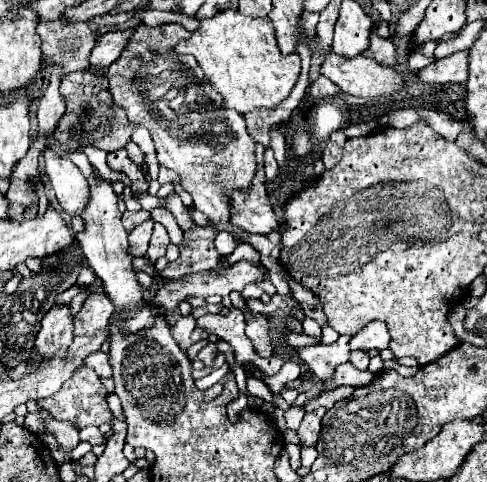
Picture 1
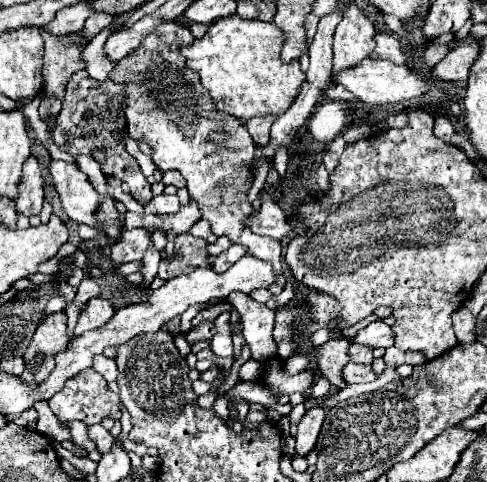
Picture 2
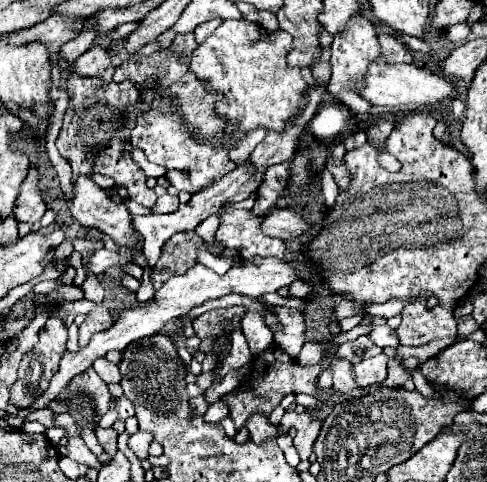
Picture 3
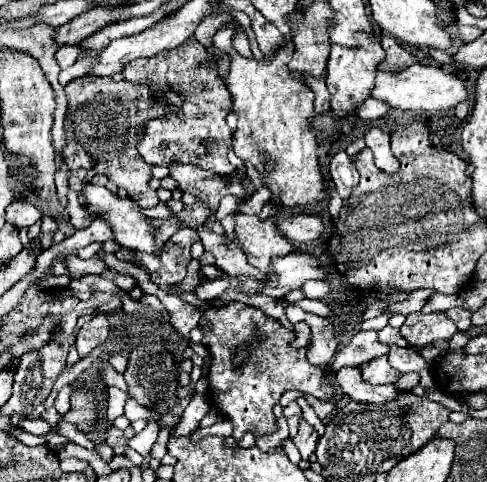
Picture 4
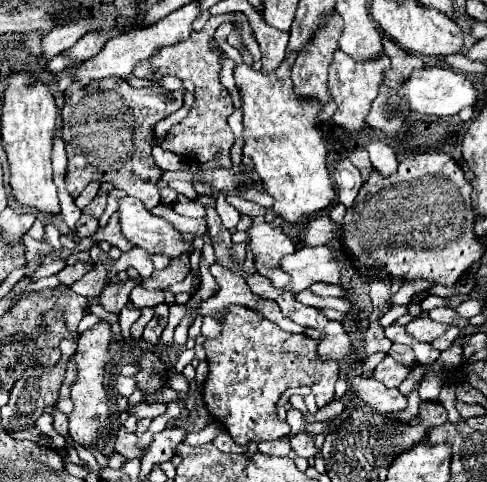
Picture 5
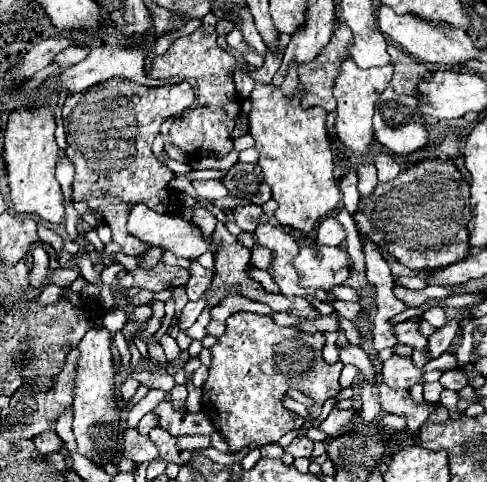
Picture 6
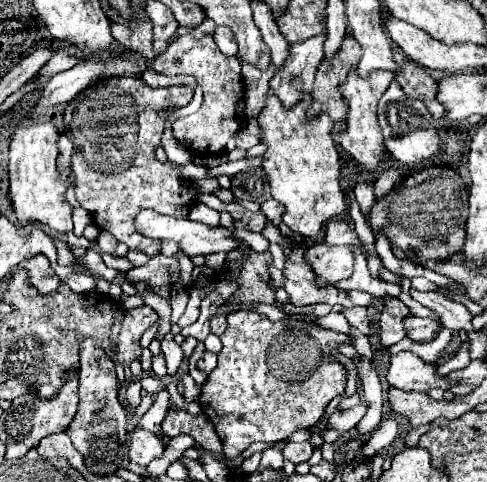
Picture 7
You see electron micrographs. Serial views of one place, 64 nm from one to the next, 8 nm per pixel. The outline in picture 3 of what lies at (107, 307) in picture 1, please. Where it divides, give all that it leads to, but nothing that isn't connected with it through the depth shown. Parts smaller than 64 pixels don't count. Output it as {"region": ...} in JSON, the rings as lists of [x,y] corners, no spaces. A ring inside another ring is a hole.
{"region":[[[94,304],[94,308],[88,312],[86,320],[80,326],[80,346],[88,344],[90,336],[98,330],[106,330],[112,326],[112,314],[104,304]]]}

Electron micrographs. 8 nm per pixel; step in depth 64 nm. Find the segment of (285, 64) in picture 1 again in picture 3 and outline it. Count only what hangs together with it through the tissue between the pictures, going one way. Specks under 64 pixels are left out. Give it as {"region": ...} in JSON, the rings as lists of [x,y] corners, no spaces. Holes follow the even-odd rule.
{"region":[[[224,20],[198,48],[192,52],[190,70],[204,82],[210,92],[220,92],[226,100],[216,102],[216,112],[226,114],[240,130],[264,126],[282,130],[286,118],[300,110],[300,98],[308,88],[300,76],[300,68],[286,64],[292,36],[284,30],[264,32],[260,24],[248,20]]]}

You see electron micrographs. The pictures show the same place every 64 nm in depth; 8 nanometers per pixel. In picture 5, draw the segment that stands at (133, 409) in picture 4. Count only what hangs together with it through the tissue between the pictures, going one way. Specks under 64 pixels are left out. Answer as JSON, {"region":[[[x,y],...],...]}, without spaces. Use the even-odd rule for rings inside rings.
{"region":[[[138,402],[138,404],[128,408],[128,414],[136,416],[138,420],[142,420],[142,418],[156,418],[156,416],[160,416],[164,412],[166,412],[164,404],[148,404],[148,402]]]}

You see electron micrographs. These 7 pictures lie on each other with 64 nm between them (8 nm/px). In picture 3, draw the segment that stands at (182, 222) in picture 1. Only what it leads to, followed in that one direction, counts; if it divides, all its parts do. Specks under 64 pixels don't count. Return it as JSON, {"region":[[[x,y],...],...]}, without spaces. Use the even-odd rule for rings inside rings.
{"region":[[[164,194],[156,200],[156,204],[152,206],[152,212],[154,214],[166,214],[166,212],[176,212],[178,210],[178,198],[176,196],[170,196],[170,194]]]}

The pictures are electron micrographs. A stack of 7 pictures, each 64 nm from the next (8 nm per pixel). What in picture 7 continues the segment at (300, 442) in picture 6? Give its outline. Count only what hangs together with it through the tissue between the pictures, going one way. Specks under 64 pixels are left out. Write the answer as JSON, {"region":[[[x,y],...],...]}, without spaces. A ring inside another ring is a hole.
{"region":[[[288,442],[286,448],[282,450],[282,454],[284,454],[284,458],[298,464],[312,456],[312,444],[310,442]]]}

